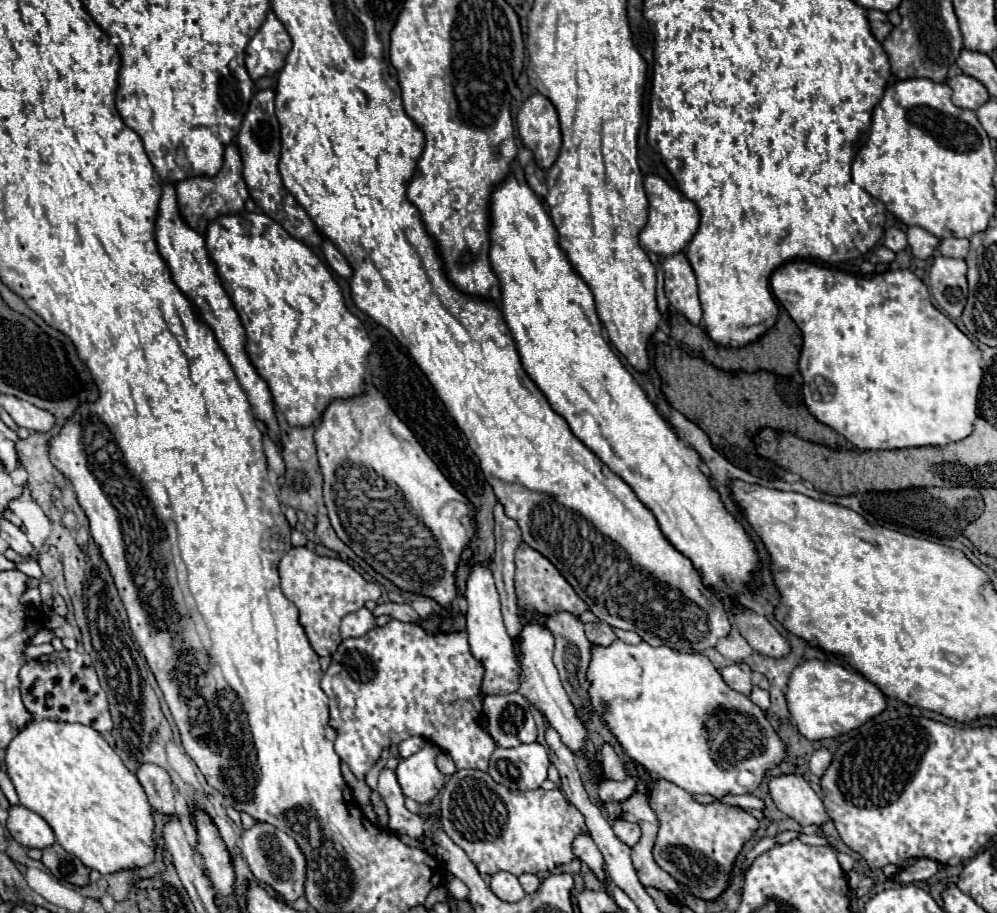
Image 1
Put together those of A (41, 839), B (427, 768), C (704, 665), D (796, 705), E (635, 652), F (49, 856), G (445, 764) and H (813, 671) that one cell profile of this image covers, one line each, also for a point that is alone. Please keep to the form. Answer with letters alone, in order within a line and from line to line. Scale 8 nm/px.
A
B
C E
D H
F
G

